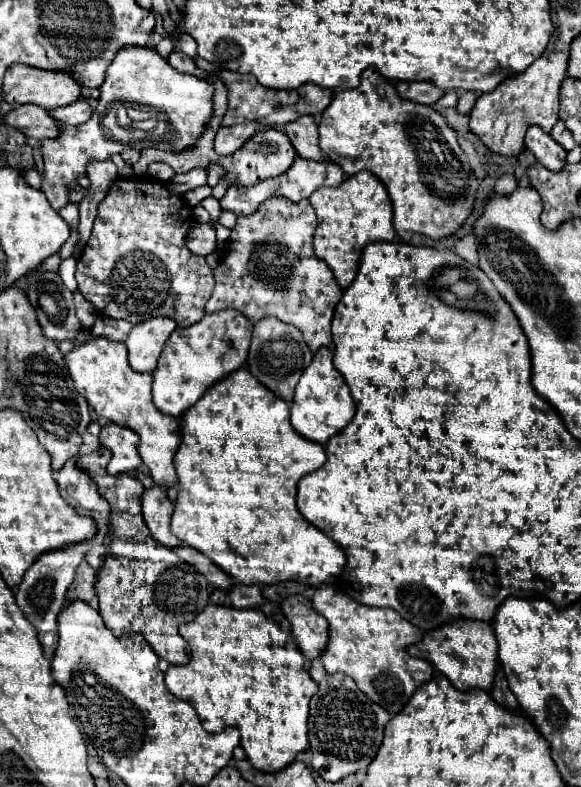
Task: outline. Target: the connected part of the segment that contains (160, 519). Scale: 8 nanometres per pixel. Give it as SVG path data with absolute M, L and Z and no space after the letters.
M153 483L149 489L145 489L141 495L141 513L151 535L159 543L163 543L169 549L179 545L179 541L171 535L171 529L169 529L173 503L167 497L167 487Z

